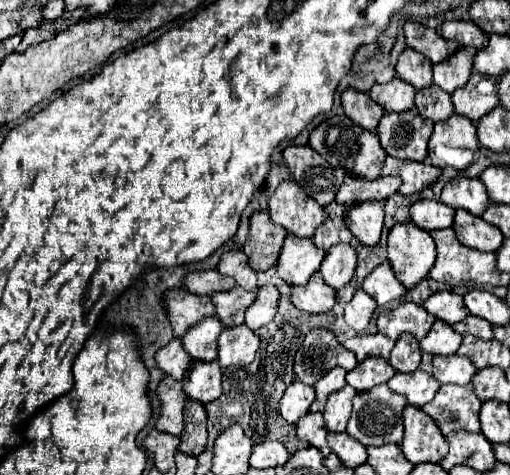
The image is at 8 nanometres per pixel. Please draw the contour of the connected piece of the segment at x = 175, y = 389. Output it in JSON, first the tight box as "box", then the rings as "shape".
{"box":[155,376,187,436],"shape":[[[165,376],[161,380],[161,384],[155,390],[159,402],[161,402],[161,412],[159,418],[155,422],[155,428],[159,432],[167,432],[167,434],[175,434],[179,436],[185,428],[183,422],[183,406],[187,402],[187,396],[181,388],[181,382],[171,380],[169,376]]]}

